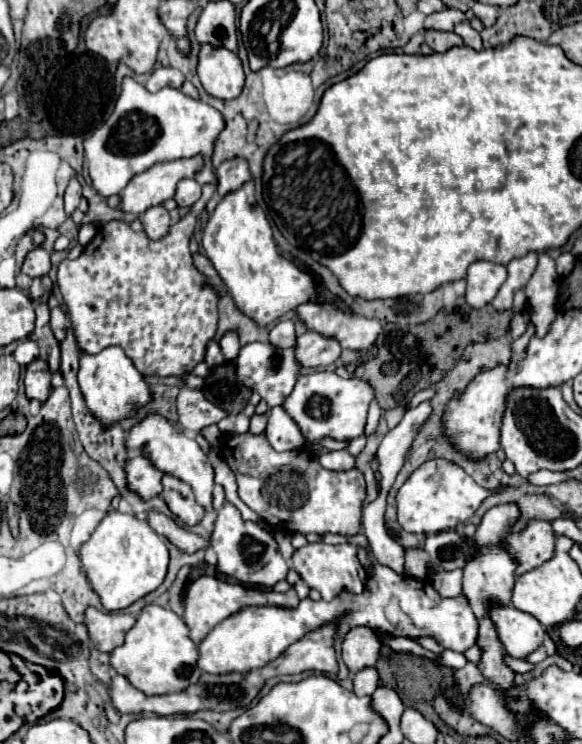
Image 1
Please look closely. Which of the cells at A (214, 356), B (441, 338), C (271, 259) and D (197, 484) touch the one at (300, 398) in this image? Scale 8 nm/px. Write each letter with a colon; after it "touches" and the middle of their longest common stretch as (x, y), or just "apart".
A: apart
B: touches (367, 382)
C: apart
D: apart

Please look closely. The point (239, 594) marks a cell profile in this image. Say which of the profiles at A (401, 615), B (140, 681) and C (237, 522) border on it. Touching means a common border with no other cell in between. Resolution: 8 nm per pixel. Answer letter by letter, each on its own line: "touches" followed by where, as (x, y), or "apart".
A: touches (244, 608)
B: touches (188, 630)
C: touches (244, 583)

